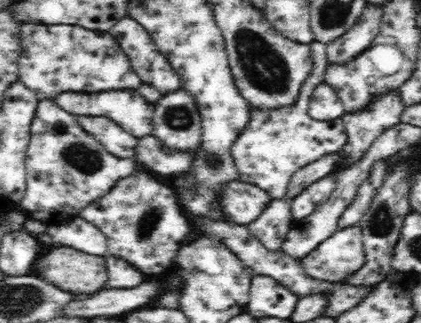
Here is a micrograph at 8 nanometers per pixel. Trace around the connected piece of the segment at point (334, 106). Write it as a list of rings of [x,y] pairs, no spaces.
[[[322,82],[314,89],[307,111],[314,120],[335,122],[344,114],[344,105],[334,87]]]

